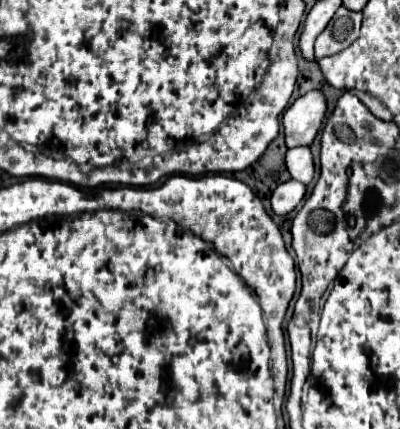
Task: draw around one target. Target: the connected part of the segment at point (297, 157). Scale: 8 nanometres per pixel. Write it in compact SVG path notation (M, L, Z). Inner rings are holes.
M300 146L300 148L292 148L286 152L286 168L290 172L290 176L302 184L310 184L310 180L314 178L314 162L312 162L312 154L308 146Z

